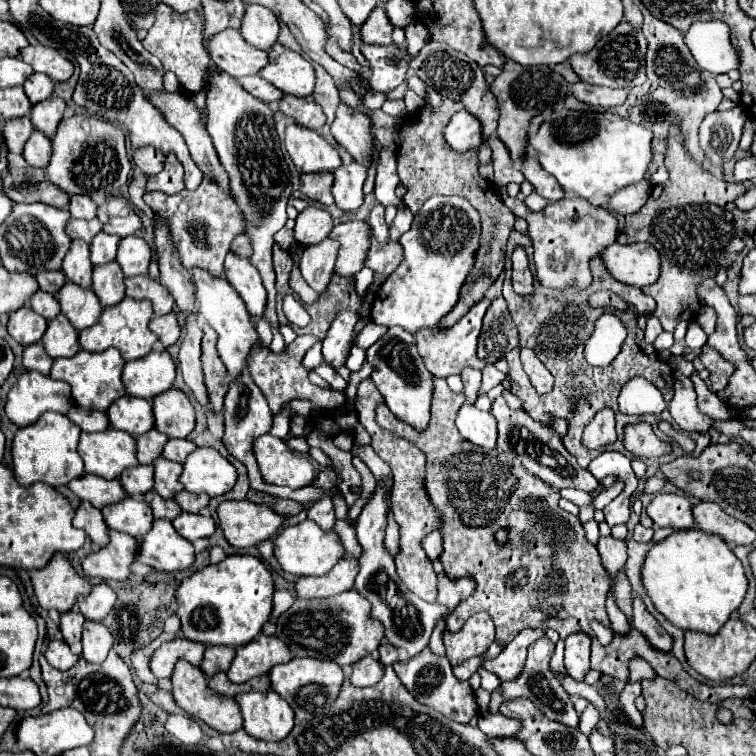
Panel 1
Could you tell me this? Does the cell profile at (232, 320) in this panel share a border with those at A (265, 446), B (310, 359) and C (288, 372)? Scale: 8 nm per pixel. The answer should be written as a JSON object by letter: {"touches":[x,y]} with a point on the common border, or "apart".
{"A":"apart","B":"apart","C":{"touches":[250,352]}}

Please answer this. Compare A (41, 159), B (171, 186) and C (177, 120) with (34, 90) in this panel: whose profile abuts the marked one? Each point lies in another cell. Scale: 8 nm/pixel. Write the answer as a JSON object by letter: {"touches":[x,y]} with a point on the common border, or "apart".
{"A":"apart","B":"apart","C":"apart"}

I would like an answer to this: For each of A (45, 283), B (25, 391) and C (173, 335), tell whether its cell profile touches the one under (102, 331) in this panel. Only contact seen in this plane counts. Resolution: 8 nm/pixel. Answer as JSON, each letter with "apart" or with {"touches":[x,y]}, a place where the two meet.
{"A":"apart","B":"apart","C":{"touches":[150,329]}}

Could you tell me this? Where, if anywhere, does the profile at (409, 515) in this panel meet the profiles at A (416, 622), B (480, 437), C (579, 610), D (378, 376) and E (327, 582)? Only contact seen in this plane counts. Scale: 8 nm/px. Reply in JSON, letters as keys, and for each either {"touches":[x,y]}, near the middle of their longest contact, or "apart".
{"A":{"touches":[408,587]},"B":"apart","C":{"touches":[418,449]},"D":{"touches":[377,389]},"E":"apart"}

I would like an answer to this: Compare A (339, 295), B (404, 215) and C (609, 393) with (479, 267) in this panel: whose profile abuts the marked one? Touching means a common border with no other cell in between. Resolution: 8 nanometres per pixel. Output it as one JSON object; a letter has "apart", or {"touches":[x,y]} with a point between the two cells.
{"A":"apart","B":{"touches":[408,209]},"C":{"touches":[505,250]}}

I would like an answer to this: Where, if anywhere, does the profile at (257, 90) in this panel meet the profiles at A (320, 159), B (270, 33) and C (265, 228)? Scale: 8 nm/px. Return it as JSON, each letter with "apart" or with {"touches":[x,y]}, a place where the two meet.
{"A":"apart","B":"apart","C":{"touches":[248,91]}}

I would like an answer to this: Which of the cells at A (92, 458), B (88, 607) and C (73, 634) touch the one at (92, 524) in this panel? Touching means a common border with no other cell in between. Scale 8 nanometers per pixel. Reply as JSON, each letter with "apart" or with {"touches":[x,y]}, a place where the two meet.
{"A":"apart","B":"apart","C":"apart"}

